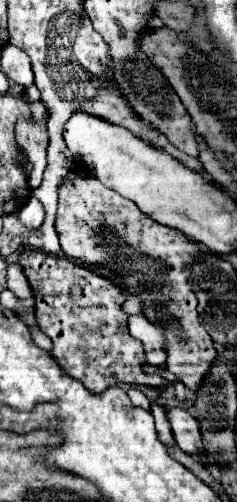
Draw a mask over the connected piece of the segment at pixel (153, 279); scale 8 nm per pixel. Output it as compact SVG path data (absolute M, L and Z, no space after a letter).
M70 172L58 188L60 200L56 212L56 234L64 254L90 268L102 266L122 276L114 280L122 286L124 294L142 298L144 316L166 334L168 370L174 372L184 386L196 392L218 354L210 334L200 326L190 278L192 264L202 258L208 248L190 240L180 230L146 218L134 202L114 194L102 186L98 178L88 178L86 172Z

